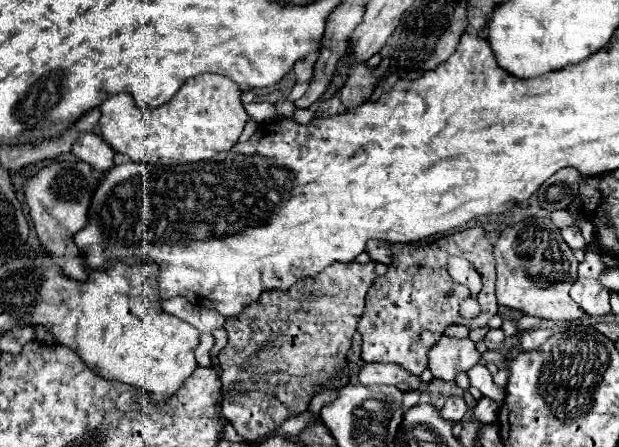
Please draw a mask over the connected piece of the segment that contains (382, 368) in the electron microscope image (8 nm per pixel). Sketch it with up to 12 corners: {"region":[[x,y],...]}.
{"region":[[365,364],[359,382],[365,386],[407,384],[415,390],[421,376],[403,366]]}

